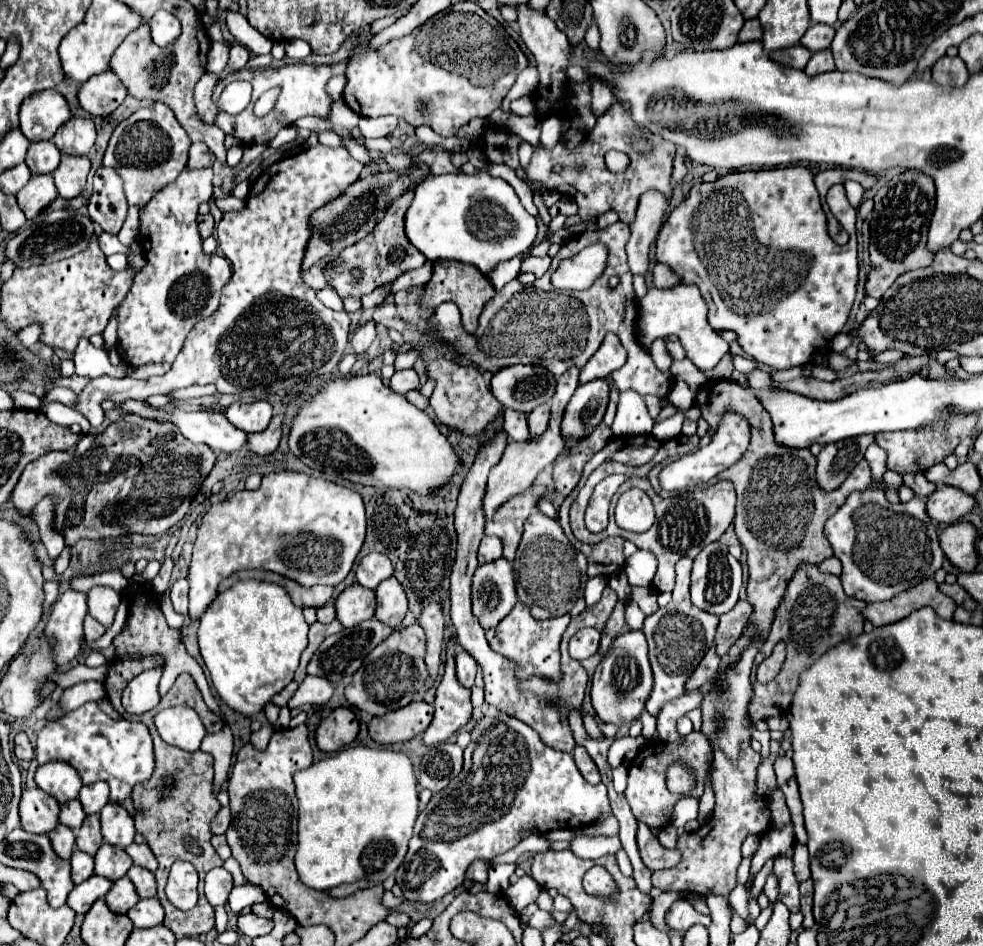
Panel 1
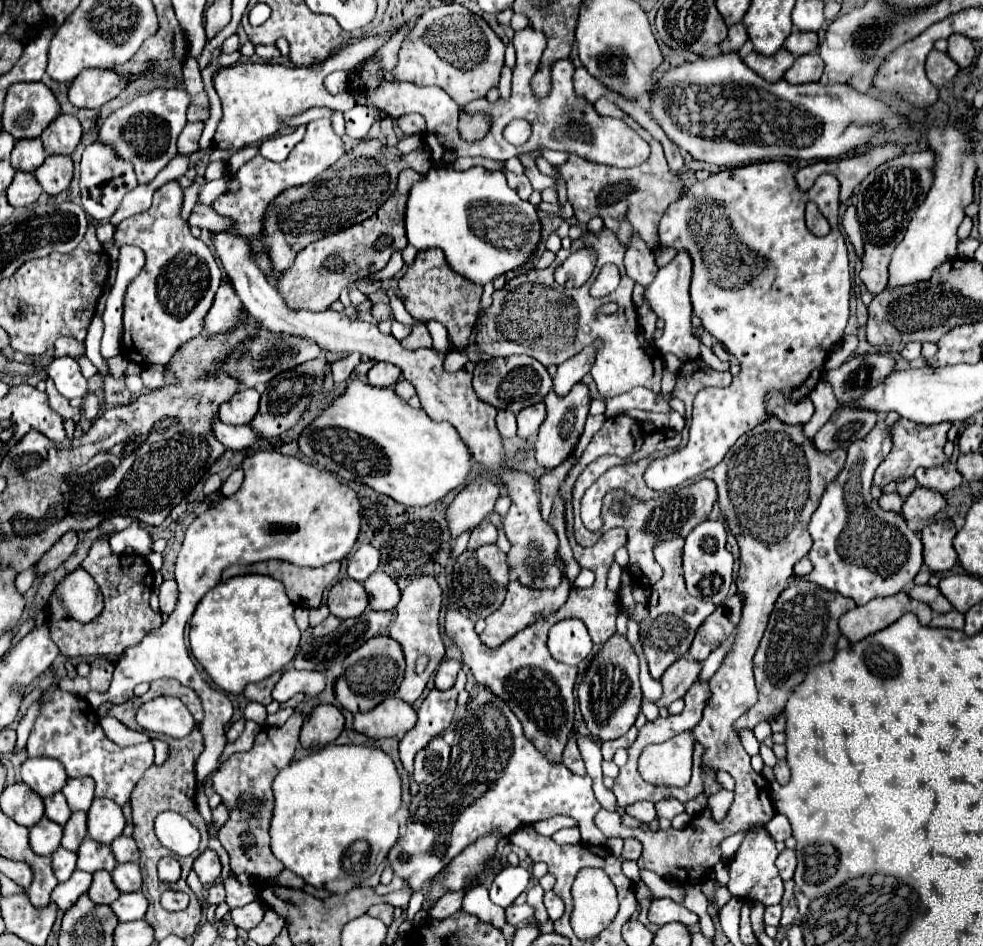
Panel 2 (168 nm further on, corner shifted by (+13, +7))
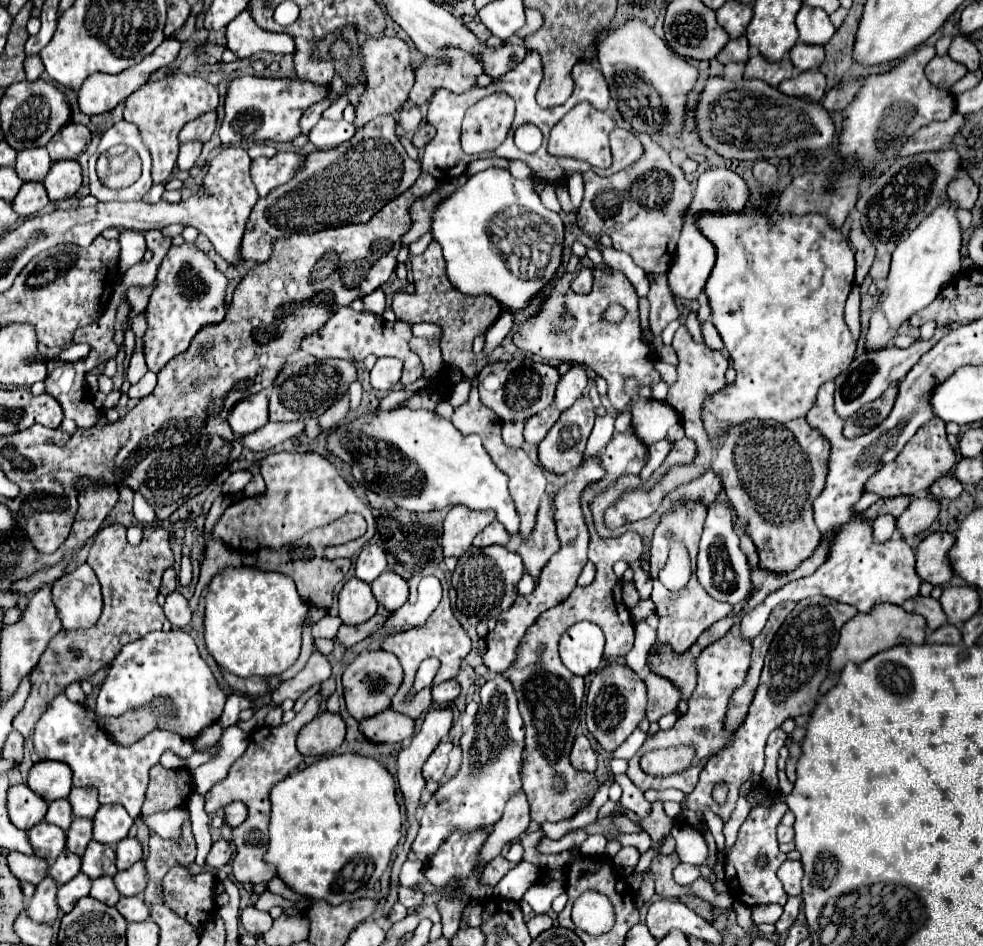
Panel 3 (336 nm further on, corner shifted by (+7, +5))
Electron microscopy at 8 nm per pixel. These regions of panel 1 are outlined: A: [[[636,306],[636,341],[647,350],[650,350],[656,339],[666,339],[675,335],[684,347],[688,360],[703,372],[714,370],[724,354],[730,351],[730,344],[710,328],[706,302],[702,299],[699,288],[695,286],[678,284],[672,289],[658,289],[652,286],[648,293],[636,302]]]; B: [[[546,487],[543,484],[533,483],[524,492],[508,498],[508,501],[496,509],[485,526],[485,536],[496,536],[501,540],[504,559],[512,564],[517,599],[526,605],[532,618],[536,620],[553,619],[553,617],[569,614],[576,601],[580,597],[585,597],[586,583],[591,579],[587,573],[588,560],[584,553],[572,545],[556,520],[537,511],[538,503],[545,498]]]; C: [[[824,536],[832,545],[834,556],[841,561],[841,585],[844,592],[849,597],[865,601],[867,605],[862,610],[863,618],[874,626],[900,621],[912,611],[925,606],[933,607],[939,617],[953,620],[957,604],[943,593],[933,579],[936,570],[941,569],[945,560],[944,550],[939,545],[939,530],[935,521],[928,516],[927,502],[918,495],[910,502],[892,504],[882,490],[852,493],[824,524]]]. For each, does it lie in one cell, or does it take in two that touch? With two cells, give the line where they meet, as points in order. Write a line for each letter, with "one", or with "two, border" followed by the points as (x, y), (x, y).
A: one
B: two, border (536, 511), (523, 523), (523, 532), (515, 550), (512, 564)
C: two, border (932, 577), (929, 576), (890, 598), (866, 603)

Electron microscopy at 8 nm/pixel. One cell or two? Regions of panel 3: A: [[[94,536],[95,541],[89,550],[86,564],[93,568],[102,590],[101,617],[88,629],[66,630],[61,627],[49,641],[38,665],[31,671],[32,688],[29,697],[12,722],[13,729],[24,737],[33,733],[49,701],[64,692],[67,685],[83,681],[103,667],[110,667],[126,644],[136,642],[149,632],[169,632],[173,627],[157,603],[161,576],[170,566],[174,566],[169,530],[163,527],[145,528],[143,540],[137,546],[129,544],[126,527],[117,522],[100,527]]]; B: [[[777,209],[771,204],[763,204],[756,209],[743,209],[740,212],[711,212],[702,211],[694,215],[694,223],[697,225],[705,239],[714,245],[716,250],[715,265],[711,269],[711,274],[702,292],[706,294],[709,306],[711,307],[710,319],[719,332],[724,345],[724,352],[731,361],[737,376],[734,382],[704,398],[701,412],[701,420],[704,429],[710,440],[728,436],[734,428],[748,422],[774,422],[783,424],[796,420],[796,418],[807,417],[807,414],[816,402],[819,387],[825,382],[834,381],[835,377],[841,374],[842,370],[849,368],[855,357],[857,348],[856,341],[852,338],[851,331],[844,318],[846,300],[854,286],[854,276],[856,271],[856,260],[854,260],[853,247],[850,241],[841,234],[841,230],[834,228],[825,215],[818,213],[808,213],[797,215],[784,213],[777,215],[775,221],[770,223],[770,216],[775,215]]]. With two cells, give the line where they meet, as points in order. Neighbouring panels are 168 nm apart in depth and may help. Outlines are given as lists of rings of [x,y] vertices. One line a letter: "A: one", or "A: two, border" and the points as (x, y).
A: one
B: one

